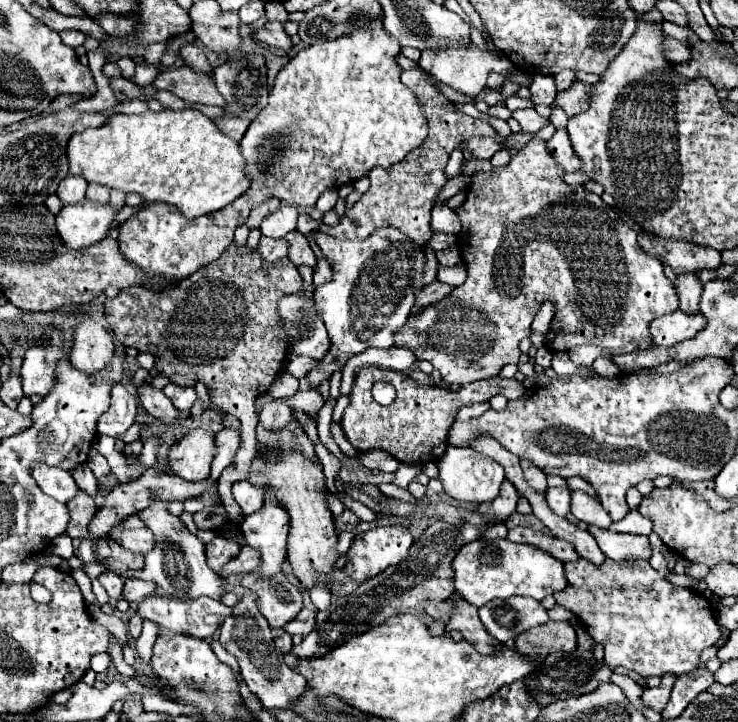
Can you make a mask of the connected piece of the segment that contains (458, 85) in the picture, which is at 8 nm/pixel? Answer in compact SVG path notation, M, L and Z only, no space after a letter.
M470 43L466 49L464 47L450 47L450 49L444 49L444 51L422 51L422 57L420 57L418 65L426 73L430 73L436 81L446 83L448 87L464 93L470 99L478 97L478 93L486 87L486 79L488 79L490 71L506 73L512 67L508 57L498 57L492 51L480 51L474 43Z

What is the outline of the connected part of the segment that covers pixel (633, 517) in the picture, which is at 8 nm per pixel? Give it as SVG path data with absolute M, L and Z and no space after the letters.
M630 511L624 519L612 523L608 527L612 533L632 533L632 535L650 535L652 533L652 523L640 513L640 511Z

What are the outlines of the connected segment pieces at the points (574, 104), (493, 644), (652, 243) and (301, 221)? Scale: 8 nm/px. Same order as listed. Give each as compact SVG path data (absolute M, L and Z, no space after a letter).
M576 81L568 91L560 91L556 95L554 105L562 107L568 117L574 117L588 109L588 97L590 97L590 85Z
M454 593L454 613L450 623L446 625L446 629L458 629L466 641L470 641L474 645L474 649L482 655L492 655L498 649L504 649L506 645L500 643L498 639L490 637L490 633L486 633L486 627L482 625L480 617L478 617L478 609L466 601L460 601L460 597Z
M638 231L638 245L650 257L668 263L676 275L696 273L700 269L718 269L722 265L718 251L690 241L670 241L660 237L650 239L644 231Z
M299 215L297 220L297 230L306 236L308 233L318 228L320 224L321 222L313 220L308 215Z

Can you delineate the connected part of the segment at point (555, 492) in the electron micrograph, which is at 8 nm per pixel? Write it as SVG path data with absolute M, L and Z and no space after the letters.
M550 487L548 493L546 493L546 503L558 517L568 517L570 515L570 491L568 489Z

